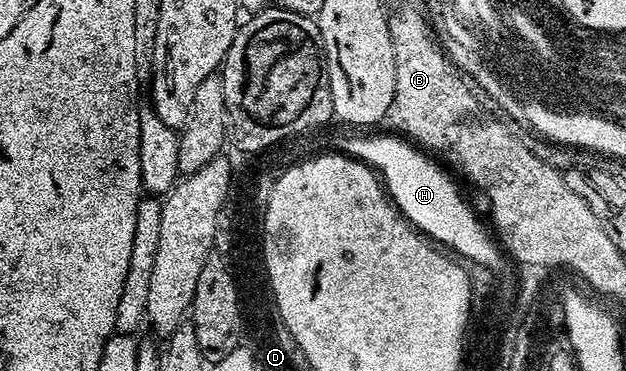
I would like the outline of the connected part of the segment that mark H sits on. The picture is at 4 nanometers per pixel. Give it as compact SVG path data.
M366 136L361 141L344 141L342 145L347 147L348 156L378 171L389 199L417 231L423 232L441 247L449 246L449 248L444 247L449 251L457 250L461 254L459 255L461 259L469 258L470 261L477 262L485 271L488 271L491 266L496 266L496 262L503 260L504 254L496 258L496 253L501 250L501 247L495 241L492 243L488 239L487 232L480 227L479 220L472 215L472 210L464 203L463 196L456 191L455 184L431 162L432 158L403 137L390 137L394 138Z

